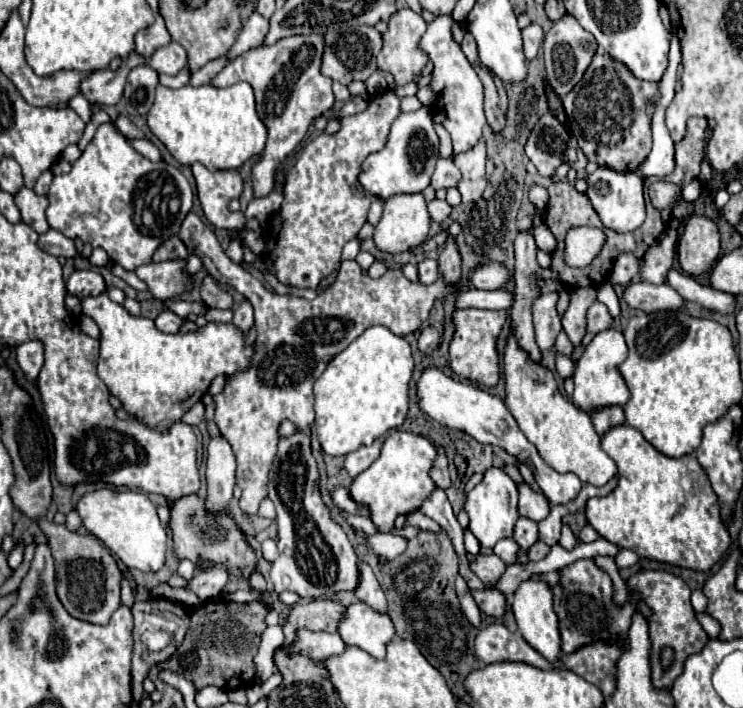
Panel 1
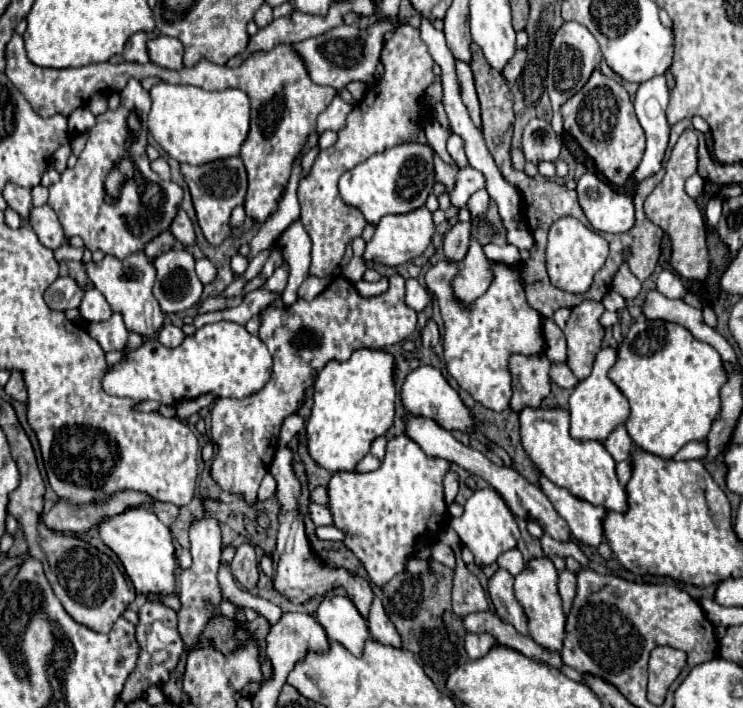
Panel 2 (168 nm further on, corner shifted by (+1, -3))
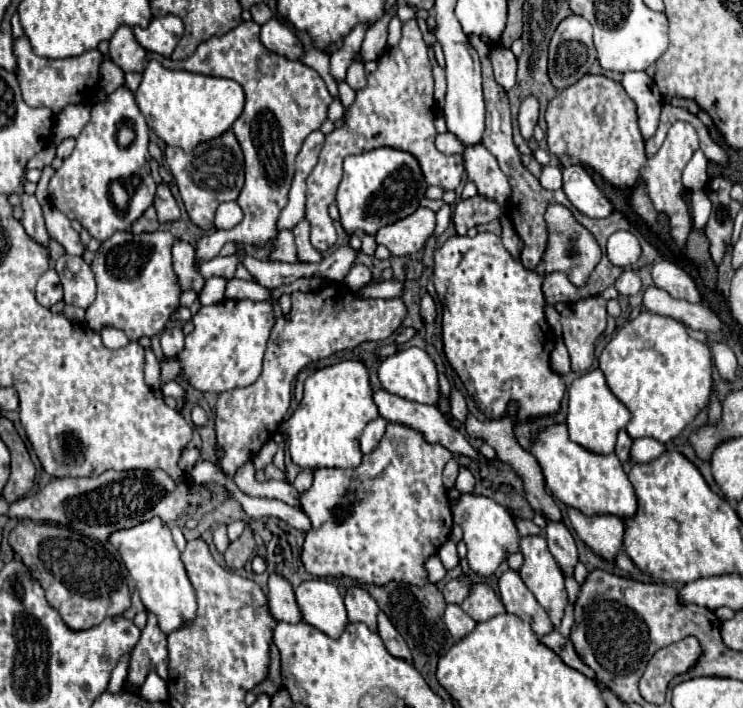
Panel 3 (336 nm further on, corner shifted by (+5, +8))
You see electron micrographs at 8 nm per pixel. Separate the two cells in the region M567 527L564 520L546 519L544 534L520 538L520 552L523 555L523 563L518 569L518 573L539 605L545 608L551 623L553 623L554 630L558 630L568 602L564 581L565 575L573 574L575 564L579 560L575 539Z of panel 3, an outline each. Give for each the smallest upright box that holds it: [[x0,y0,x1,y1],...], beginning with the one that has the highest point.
[[544,519,579,575],[518,534,568,630]]

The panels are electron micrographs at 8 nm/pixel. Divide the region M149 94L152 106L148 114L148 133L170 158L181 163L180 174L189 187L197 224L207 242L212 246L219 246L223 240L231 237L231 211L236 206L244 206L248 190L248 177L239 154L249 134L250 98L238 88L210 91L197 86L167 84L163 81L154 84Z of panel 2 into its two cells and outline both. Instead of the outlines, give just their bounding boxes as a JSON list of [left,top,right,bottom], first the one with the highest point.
[[148,81,250,166],[180,156,248,246]]

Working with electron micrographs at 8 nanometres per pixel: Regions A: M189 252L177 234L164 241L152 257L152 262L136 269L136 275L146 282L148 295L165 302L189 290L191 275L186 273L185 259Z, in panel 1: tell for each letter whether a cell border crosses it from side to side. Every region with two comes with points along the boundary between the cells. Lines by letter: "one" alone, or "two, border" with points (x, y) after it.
A: two, border (184, 260), (177, 258), (152, 262)

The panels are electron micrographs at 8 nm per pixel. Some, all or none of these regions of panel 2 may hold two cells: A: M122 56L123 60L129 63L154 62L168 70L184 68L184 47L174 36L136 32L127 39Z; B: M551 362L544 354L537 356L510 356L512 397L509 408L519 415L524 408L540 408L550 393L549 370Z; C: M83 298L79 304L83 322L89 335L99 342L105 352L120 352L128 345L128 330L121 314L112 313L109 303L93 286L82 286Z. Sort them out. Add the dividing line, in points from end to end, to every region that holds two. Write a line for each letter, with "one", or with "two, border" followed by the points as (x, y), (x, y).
A: two, border (153, 35), (146, 42), (150, 61)
B: one
C: two, border (112, 313), (109, 319), (87, 323)

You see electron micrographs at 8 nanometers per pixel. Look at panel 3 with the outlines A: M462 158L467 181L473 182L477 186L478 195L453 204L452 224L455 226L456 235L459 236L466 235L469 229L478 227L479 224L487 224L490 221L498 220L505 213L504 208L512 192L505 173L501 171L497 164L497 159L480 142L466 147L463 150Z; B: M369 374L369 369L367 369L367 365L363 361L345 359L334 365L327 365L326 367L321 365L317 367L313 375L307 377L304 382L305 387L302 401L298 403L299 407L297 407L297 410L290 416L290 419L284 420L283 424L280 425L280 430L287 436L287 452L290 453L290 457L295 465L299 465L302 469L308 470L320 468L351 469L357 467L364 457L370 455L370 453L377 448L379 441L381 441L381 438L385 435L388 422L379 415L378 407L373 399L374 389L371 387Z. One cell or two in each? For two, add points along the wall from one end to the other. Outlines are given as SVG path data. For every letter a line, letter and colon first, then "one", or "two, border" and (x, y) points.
A: two, border (478, 194), (491, 200), (504, 207)
B: two, border (380, 416), (372, 420), (362, 430), (359, 437), (360, 451), (364, 456)

